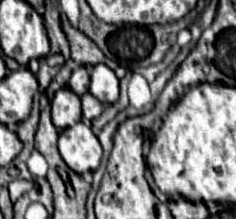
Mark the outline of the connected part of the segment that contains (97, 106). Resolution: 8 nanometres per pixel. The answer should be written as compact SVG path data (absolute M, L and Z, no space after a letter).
M89 92L81 96L81 104L83 104L83 116L85 116L85 120L97 118L101 114L101 110L103 110L103 104L99 100L95 100L95 96L91 96Z

